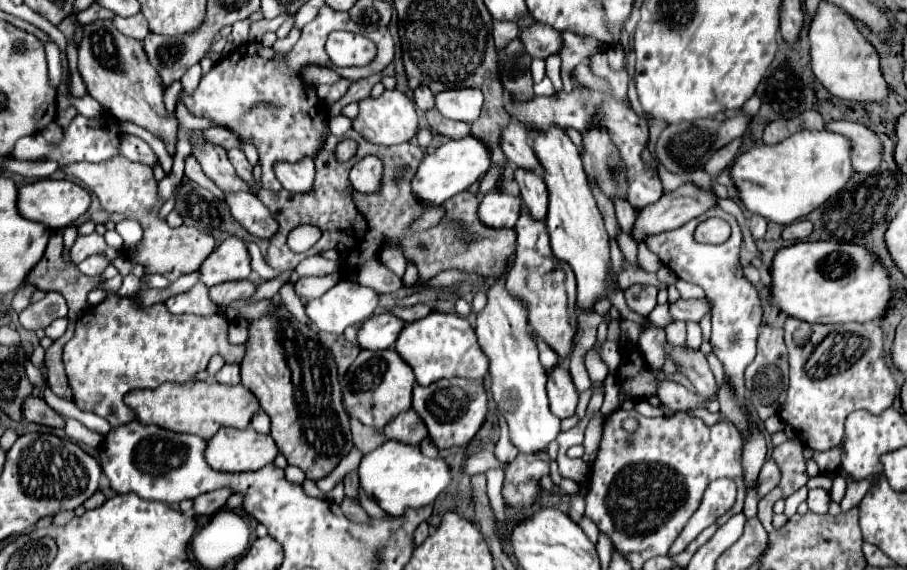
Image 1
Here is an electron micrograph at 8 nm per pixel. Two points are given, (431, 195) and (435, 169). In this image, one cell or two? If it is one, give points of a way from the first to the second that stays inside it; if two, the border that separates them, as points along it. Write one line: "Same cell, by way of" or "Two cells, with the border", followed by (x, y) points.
Same cell, by way of (428, 182)

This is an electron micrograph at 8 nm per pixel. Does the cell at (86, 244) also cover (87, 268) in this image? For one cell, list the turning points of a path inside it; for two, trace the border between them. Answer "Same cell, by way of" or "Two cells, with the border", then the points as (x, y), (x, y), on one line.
Two cells, with the border (77, 266), (79, 263), (81, 263), (81, 261), (84, 261), (87, 257), (90, 257), (95, 253), (105, 254), (110, 259), (111, 263)

